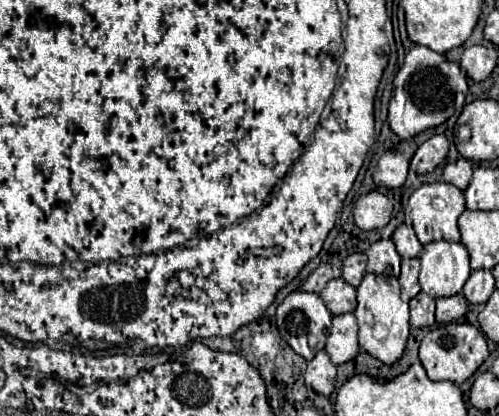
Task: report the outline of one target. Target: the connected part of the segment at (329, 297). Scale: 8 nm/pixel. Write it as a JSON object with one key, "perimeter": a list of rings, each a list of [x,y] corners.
{"perimeter":[[[335,278],[335,280],[327,282],[327,286],[323,288],[323,292],[319,296],[333,316],[353,312],[355,304],[357,304],[355,288],[351,284],[347,284],[343,278]]]}

